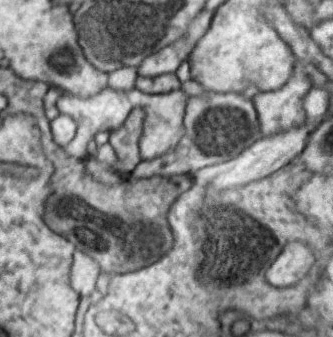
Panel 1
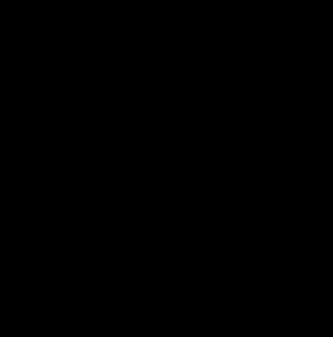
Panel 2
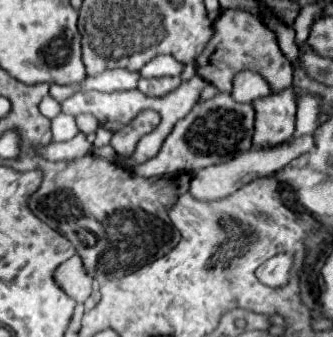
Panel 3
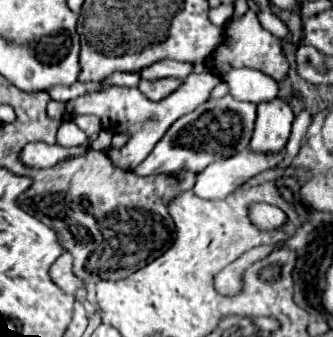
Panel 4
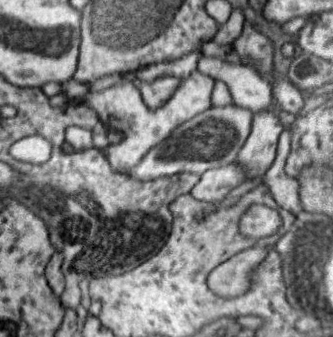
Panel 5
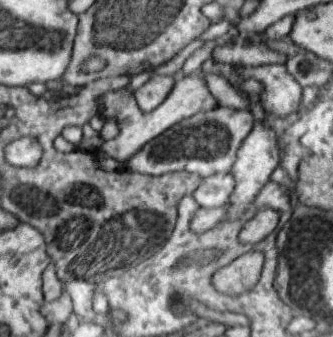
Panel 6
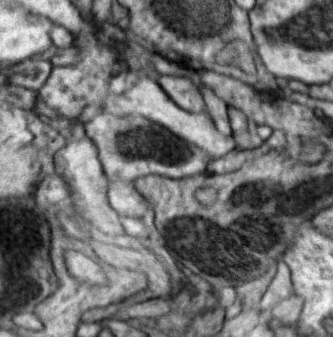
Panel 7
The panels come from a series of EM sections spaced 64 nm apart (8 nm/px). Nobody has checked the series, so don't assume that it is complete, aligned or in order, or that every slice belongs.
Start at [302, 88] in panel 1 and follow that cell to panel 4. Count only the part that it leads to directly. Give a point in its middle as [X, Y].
[275, 120]

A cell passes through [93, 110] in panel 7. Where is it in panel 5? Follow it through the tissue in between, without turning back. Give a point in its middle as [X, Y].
[222, 95]

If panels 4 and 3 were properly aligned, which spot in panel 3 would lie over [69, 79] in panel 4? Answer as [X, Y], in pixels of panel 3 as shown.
[67, 76]

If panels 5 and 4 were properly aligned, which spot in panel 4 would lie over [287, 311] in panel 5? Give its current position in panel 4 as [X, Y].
[288, 314]

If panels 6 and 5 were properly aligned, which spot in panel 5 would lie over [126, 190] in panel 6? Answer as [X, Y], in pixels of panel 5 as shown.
[123, 195]

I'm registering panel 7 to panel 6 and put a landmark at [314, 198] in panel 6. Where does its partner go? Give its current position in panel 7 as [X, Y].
[11, 191]

